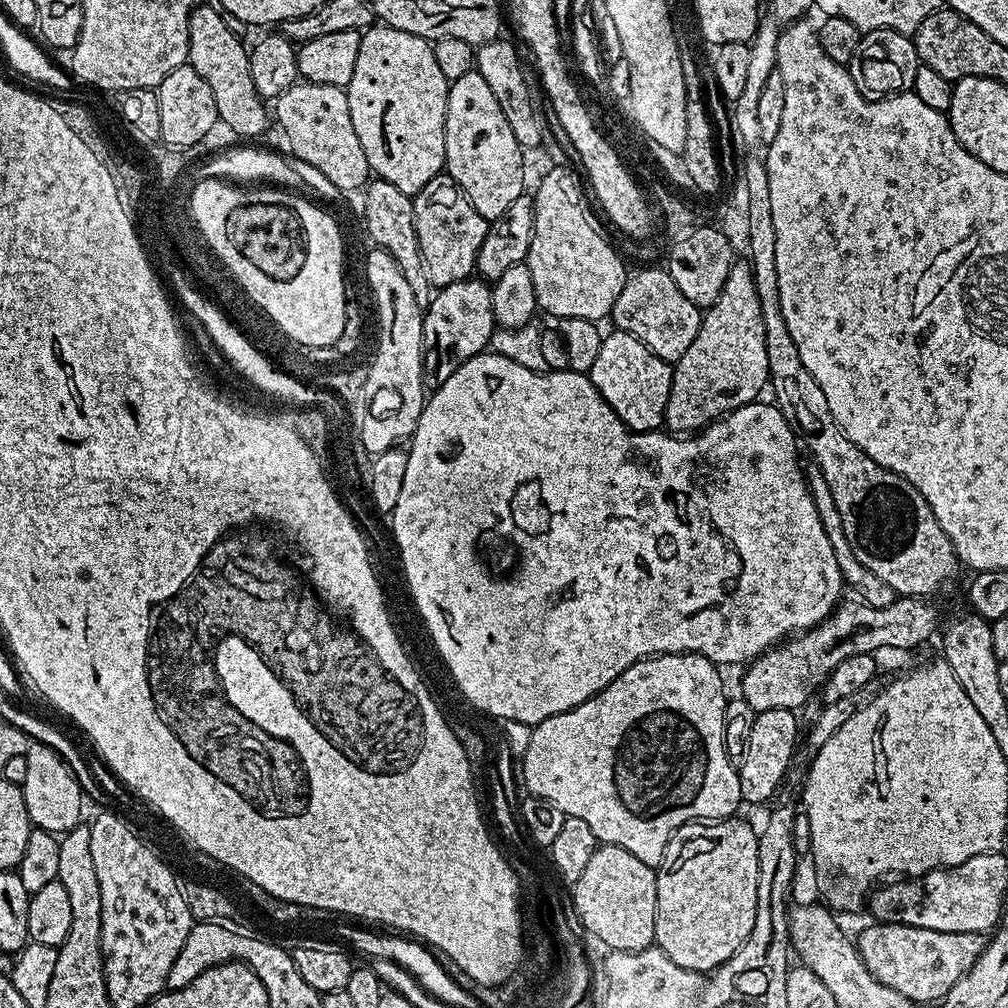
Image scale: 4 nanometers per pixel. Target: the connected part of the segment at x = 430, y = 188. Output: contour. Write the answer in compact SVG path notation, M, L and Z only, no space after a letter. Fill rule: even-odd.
M447 174L430 178L430 182L412 196L412 205L414 230L418 234L418 246L429 284L441 289L450 282L469 279L476 267L482 238L486 238L489 221L470 206L464 191Z

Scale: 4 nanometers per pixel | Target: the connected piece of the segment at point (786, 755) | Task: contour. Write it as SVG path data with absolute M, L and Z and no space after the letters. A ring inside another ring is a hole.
M766 710L757 712L754 726L750 729L750 742L746 745L746 758L738 765L740 773L740 798L745 805L764 804L780 788L788 767L792 764L792 755L796 752L796 712L790 710Z

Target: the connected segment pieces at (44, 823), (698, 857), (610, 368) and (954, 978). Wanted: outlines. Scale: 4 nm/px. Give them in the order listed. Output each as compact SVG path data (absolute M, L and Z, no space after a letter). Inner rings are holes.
M32 742L26 753L26 765L26 780L22 789L31 823L53 834L69 832L81 823L80 811L86 805L86 796L63 757L44 744Z
M729 818L726 820L714 820L711 822L693 822L682 826L670 838L670 842L664 851L664 857L659 868L655 869L657 880L657 910L656 910L656 937L655 947L660 948L674 962L674 966L682 966L682 970L711 974L726 963L736 951L746 942L750 930L754 926L754 914L758 906L758 842L760 841L757 829L751 828L741 818Z
M609 331L602 342L602 350L598 350L598 358L594 361L590 373L593 386L598 394L618 414L618 418L633 432L654 432L664 424L664 411L670 398L672 389L673 365L669 361L658 358L638 338L634 338L625 332Z
M879 922L869 923L869 928L864 928L860 933L855 933L854 943L858 954L862 958L862 962L866 966L866 970L870 970L870 974L874 974L874 978L882 986L890 986L890 990L898 990L898 994L902 994L906 998L910 998L917 1006L924 1004L932 1004L943 1001L944 996L954 986L954 982L958 982L960 978L968 973L970 968L974 966L974 962L978 962L978 956L982 954L986 945L986 936L983 932L939 932L938 930L922 930L922 926L906 926L905 924L881 924Z

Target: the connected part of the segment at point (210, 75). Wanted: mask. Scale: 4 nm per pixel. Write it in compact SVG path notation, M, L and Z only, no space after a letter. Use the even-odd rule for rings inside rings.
M208 2L201 3L192 11L188 23L187 64L198 70L203 80L210 85L214 93L214 106L218 106L218 120L225 124L236 136L260 136L270 124L270 112L266 101L254 90L254 77L250 74L249 49L244 48L245 41L235 36L227 28L224 12L219 7L211 8Z

